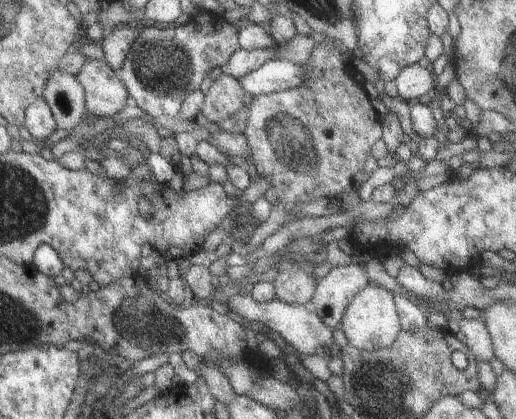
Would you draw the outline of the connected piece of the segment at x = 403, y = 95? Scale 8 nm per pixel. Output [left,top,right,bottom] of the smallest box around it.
[393,63,435,103]

